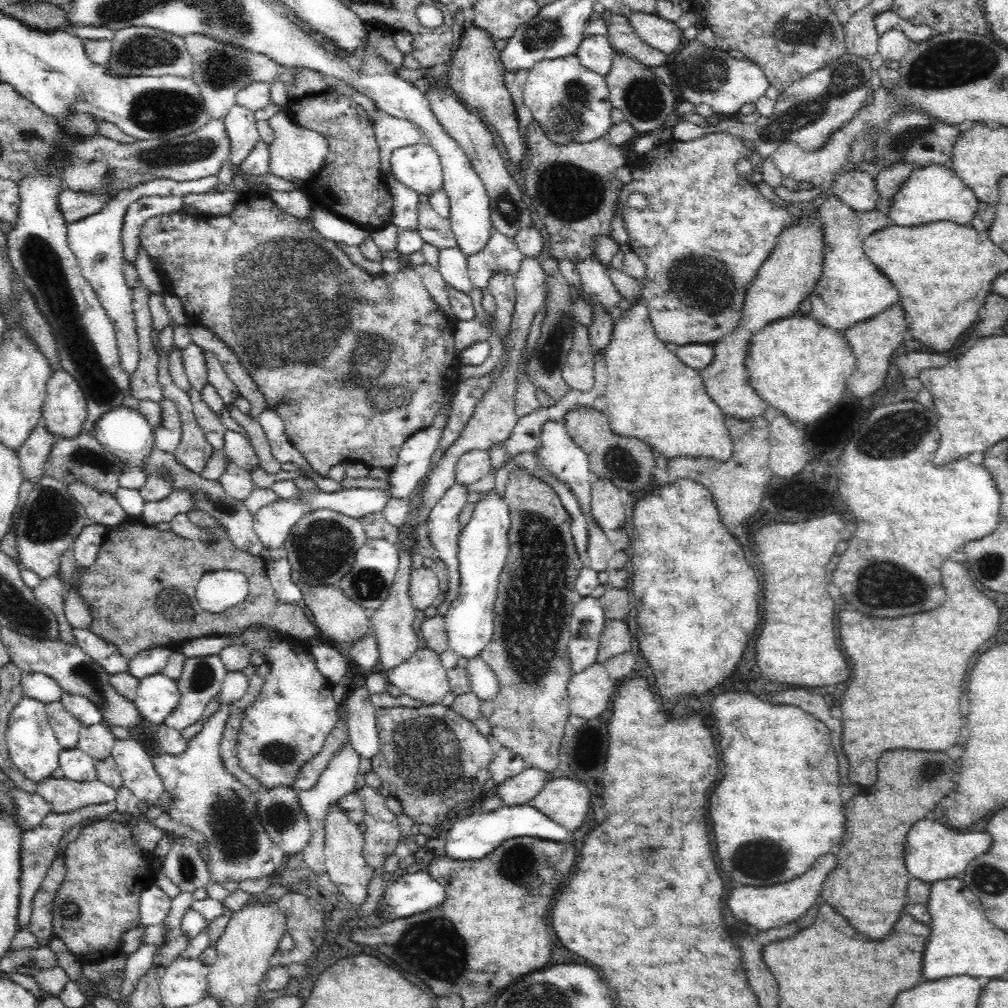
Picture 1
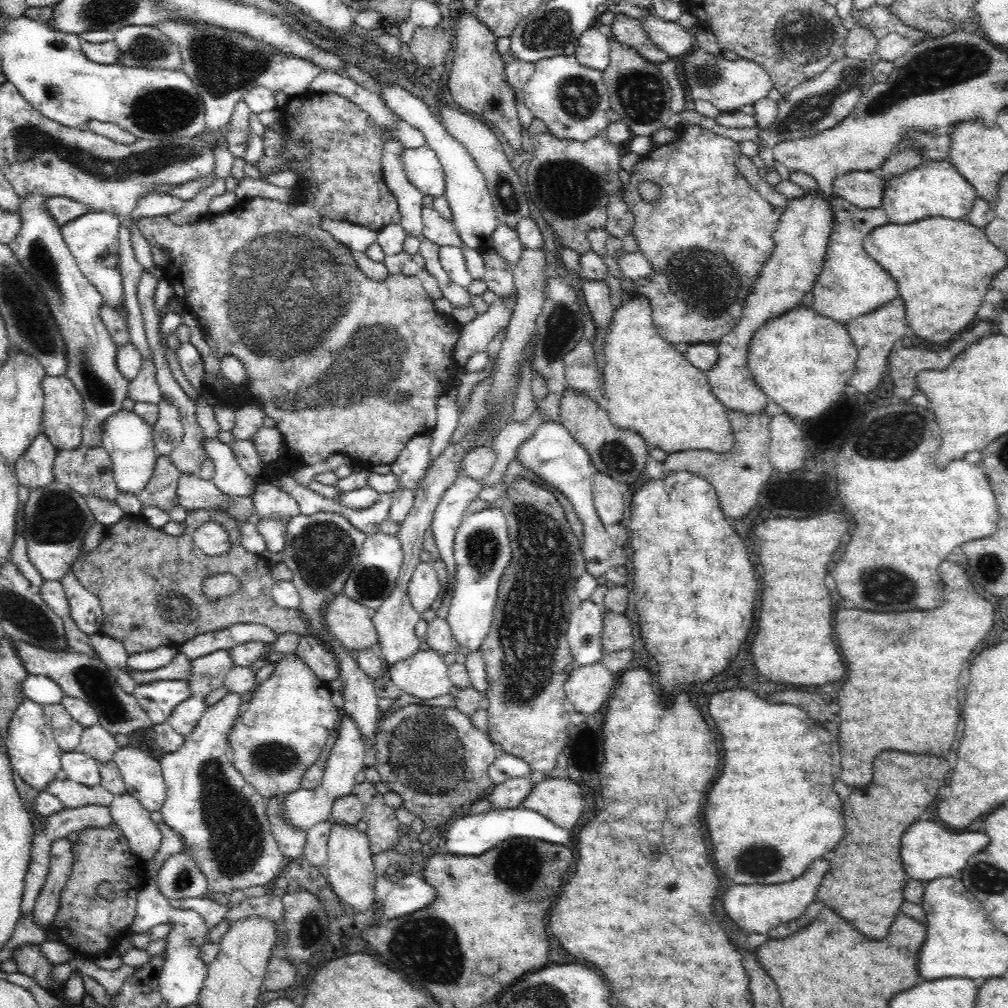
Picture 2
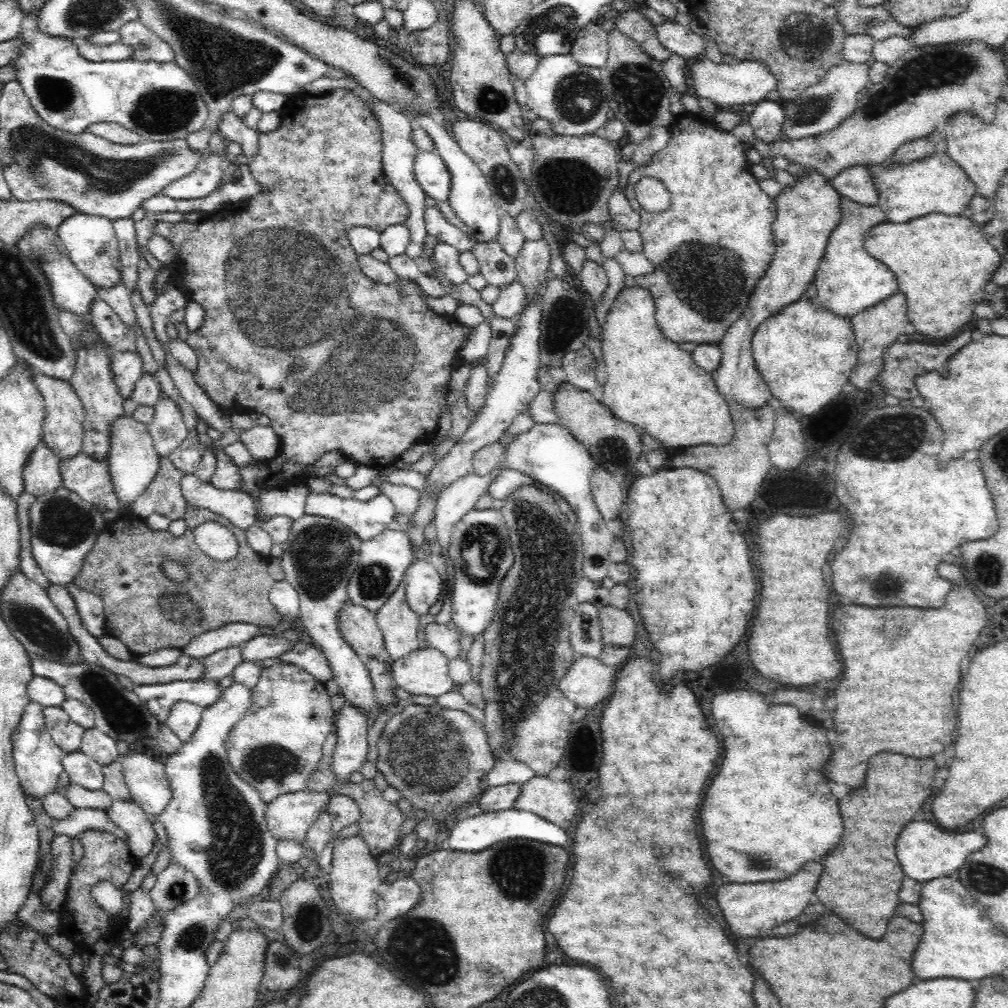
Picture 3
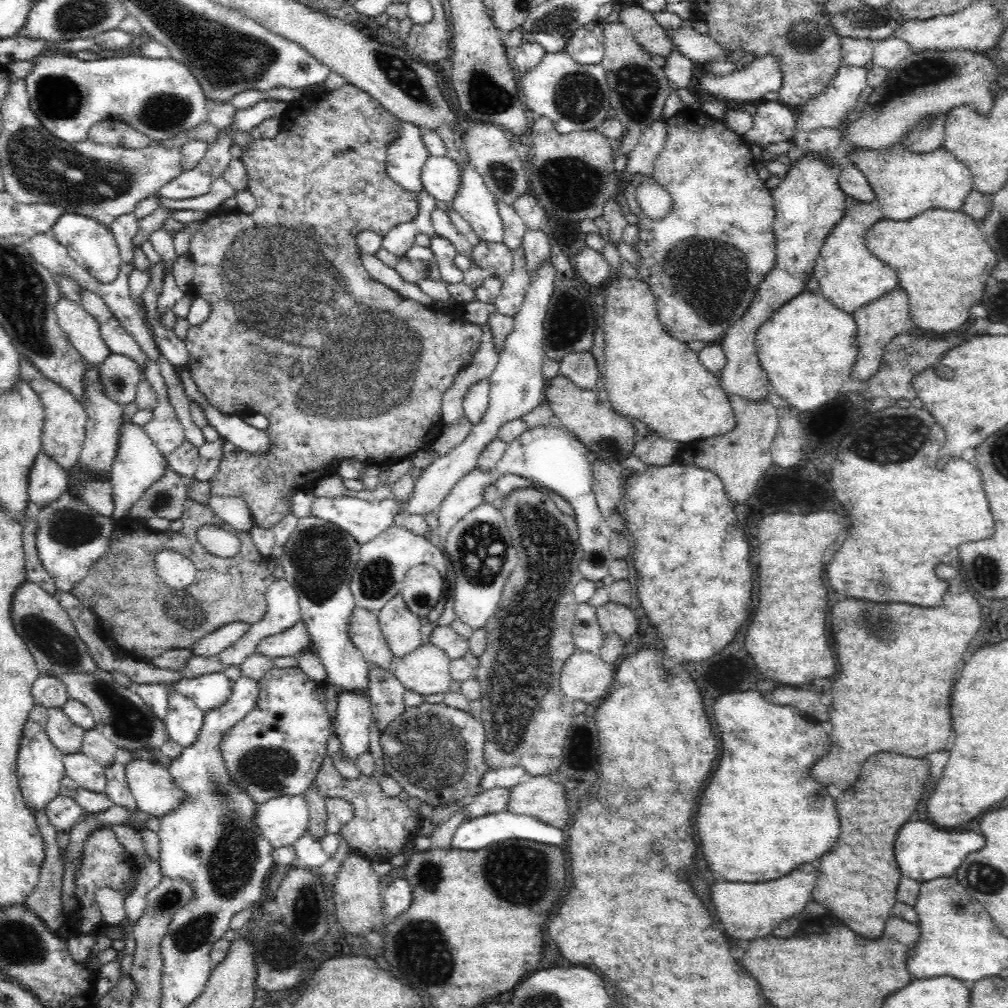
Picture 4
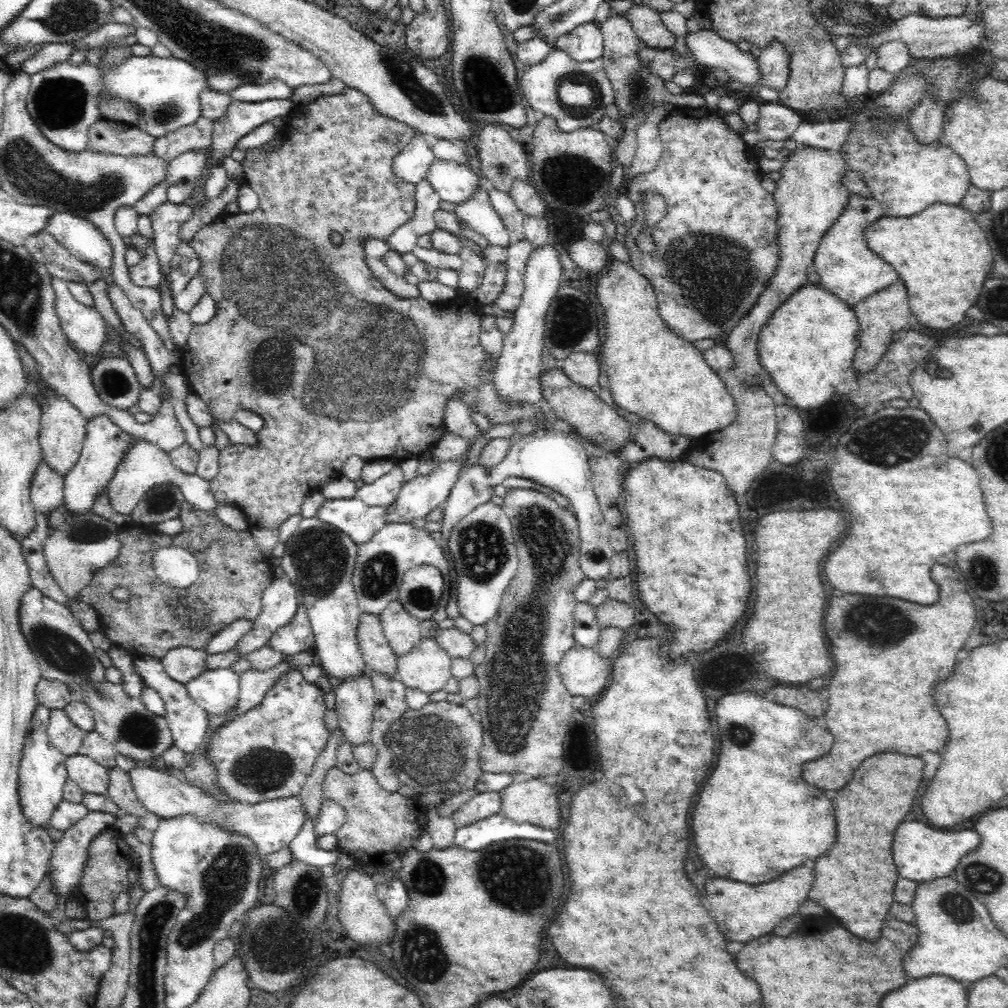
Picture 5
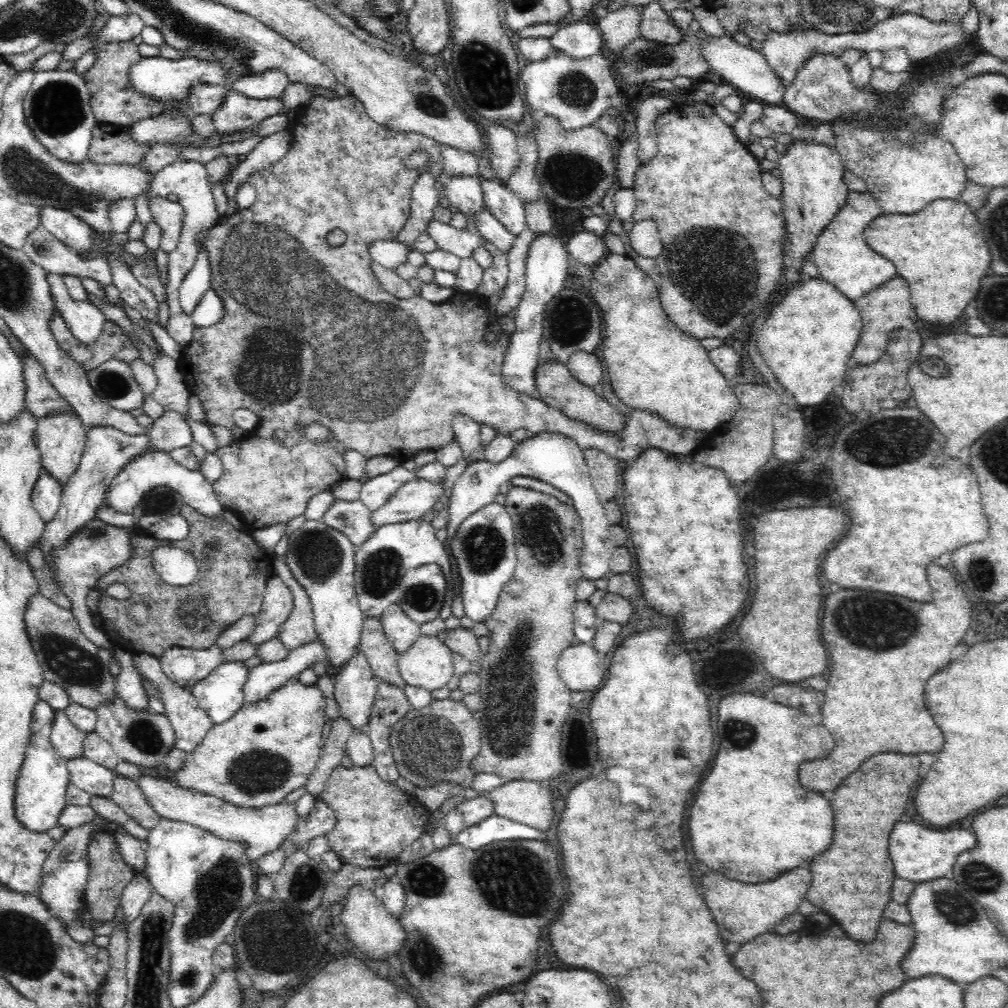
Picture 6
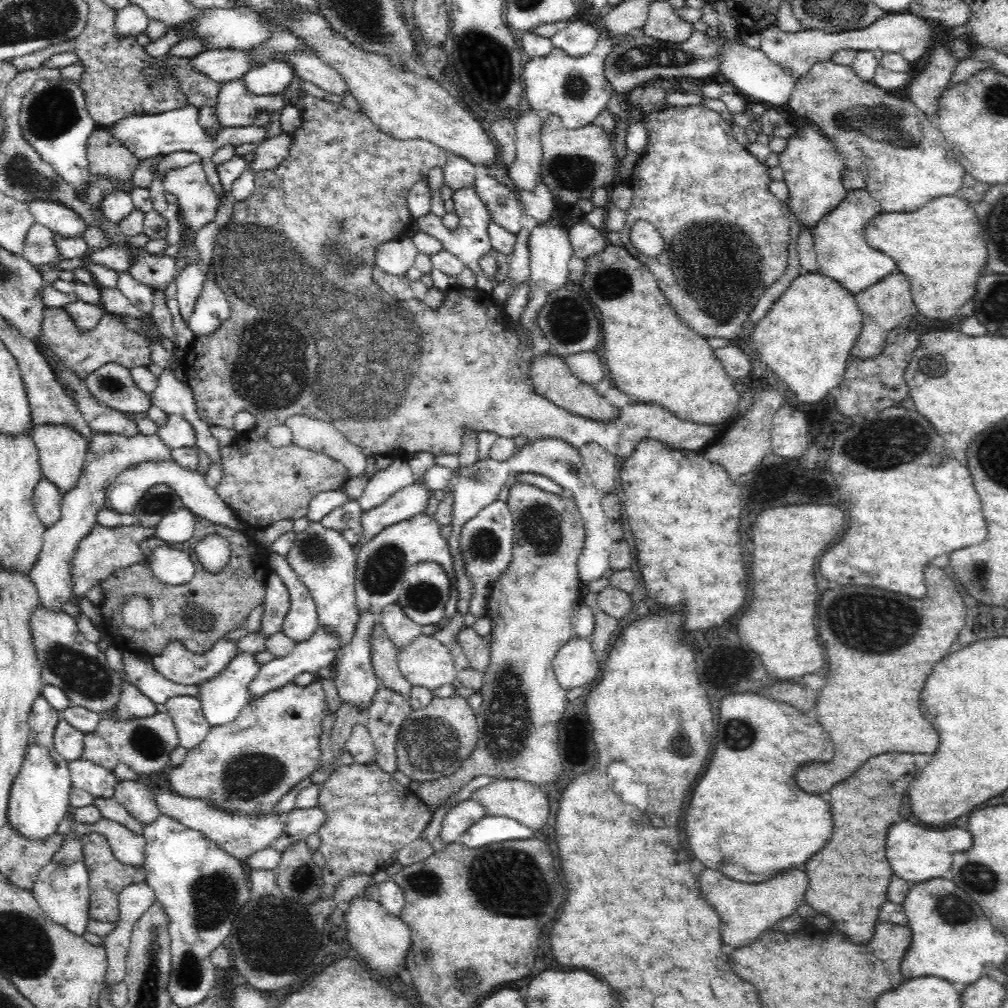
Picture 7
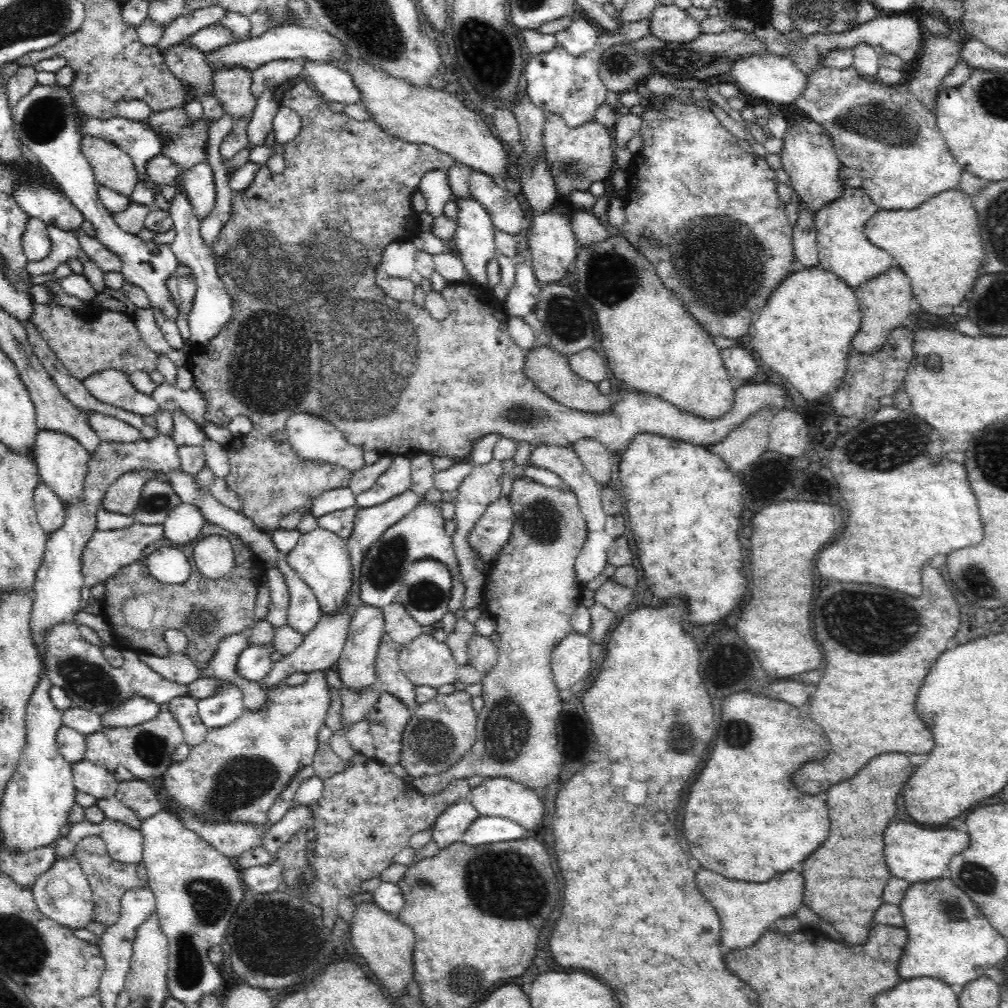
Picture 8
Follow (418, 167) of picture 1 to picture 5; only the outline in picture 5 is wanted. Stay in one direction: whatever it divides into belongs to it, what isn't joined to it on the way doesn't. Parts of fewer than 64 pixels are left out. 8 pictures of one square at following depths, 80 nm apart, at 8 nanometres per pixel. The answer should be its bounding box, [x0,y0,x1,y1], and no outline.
[425,159,483,205]

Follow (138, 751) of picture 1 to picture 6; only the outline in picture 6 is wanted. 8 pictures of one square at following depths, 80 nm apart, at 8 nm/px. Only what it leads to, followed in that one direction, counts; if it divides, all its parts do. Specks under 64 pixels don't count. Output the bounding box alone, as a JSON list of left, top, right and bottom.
[137,776,298,860]

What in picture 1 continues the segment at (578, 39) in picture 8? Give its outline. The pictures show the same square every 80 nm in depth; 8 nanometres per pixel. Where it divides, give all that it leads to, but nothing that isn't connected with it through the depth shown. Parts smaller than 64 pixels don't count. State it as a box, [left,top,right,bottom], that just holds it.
[575,34,614,76]

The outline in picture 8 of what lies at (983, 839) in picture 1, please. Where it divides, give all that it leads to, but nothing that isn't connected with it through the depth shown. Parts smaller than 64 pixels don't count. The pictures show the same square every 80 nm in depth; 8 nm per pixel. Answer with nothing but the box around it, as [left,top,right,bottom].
[884,822,968,884]

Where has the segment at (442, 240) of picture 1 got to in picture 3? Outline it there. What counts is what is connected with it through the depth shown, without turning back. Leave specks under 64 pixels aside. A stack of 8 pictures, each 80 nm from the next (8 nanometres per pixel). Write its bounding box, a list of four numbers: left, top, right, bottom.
[420,206,475,253]

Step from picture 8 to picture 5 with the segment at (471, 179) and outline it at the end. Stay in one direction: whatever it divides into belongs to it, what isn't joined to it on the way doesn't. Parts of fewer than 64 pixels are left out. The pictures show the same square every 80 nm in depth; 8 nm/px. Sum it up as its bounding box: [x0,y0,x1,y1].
[486,185,525,244]

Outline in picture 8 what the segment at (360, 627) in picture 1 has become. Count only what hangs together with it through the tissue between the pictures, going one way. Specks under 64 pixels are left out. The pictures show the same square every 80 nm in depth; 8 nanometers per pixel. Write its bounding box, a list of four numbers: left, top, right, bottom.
[375,636,420,712]

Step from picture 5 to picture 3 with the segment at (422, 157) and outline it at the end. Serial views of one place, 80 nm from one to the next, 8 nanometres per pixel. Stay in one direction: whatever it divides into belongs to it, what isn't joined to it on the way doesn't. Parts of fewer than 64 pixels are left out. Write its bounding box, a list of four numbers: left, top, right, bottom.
[301,74,427,247]

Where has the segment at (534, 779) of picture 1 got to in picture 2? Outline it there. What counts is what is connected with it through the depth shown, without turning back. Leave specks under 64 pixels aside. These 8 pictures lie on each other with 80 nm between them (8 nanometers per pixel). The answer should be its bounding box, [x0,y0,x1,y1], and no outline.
[486,778,532,809]

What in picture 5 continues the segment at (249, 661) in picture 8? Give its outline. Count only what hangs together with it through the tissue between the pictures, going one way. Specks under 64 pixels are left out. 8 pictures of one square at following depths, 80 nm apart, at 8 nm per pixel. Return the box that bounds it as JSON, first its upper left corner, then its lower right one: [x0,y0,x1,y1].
[185,666,240,715]

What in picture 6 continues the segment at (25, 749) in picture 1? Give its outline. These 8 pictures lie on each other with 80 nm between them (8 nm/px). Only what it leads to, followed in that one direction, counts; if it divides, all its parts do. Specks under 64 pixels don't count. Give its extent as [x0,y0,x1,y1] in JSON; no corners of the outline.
[14,699,70,834]

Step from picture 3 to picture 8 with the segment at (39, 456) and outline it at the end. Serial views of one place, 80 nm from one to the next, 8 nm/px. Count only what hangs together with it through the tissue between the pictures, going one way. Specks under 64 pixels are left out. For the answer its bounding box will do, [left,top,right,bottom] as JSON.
[33,483,65,536]

